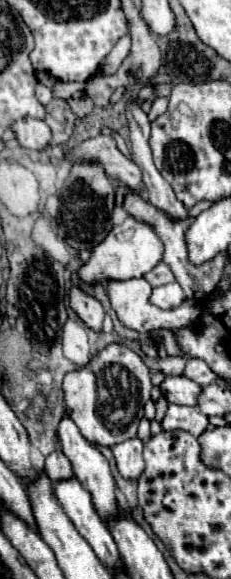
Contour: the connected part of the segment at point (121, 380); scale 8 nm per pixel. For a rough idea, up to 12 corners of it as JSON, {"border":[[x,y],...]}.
{"border":[[113,343],[63,379],[93,445],[137,437],[151,371]]}

